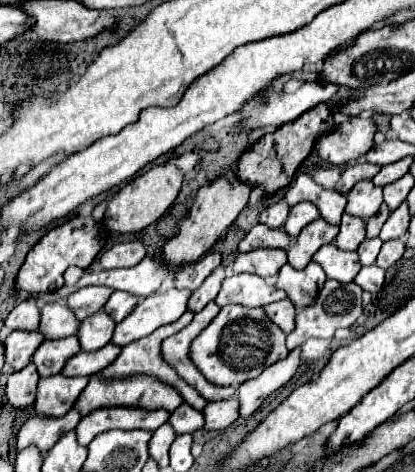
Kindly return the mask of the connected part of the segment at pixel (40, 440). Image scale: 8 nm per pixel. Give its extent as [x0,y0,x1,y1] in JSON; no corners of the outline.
[17,408,81,452]

